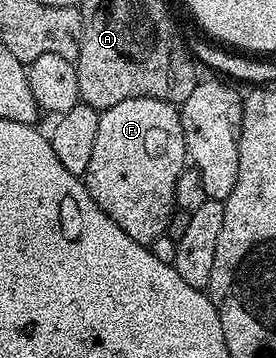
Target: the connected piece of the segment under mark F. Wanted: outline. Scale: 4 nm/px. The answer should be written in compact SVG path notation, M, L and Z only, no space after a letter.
M125 99L125 103L117 103L117 107L109 107L99 114L97 123L97 140L93 142L93 156L89 159L89 167L81 178L89 195L93 195L93 203L129 235L129 239L137 239L137 243L150 246L153 239L164 236L169 219L177 208L175 188L179 185L179 176L183 173L183 164L188 164L187 144L181 127L179 109L161 99Z

